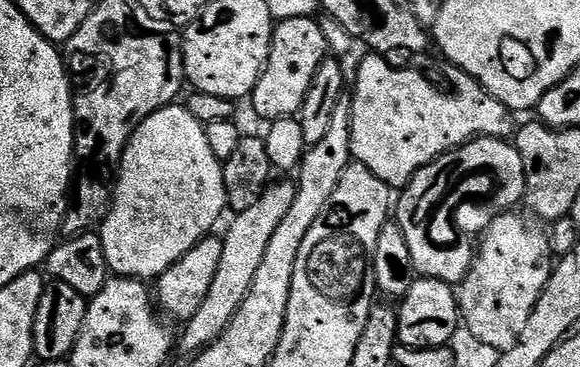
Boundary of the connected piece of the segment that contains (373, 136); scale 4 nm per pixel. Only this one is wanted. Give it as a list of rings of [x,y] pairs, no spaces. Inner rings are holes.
[[[376,52],[365,53],[356,70],[356,91],[350,94],[352,100],[352,156],[361,162],[378,180],[393,188],[407,186],[409,180],[426,164],[466,145],[474,138],[511,139],[513,111],[507,110],[493,94],[486,92],[471,78],[461,73],[460,86],[453,90],[439,90],[430,79],[416,70],[395,70],[387,57]]]

